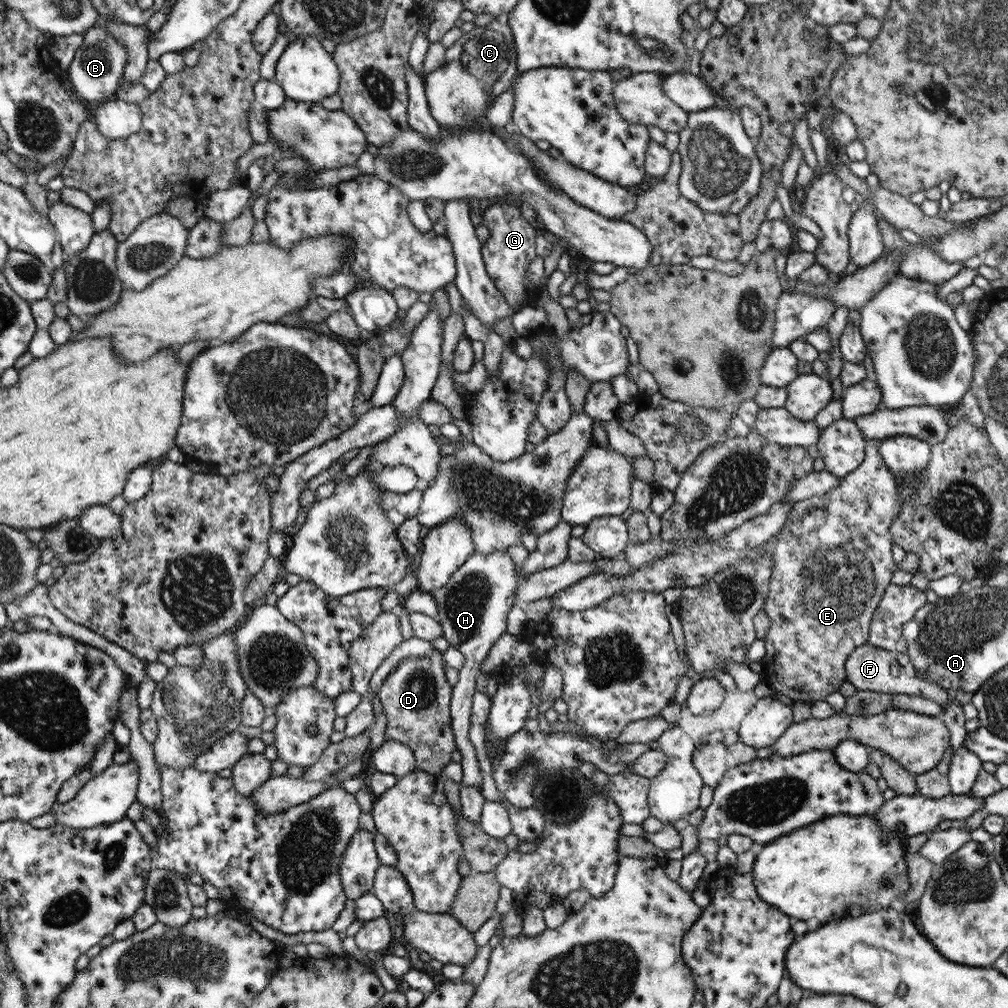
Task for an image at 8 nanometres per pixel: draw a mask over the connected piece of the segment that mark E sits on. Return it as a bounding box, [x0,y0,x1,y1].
[760,440,902,704]

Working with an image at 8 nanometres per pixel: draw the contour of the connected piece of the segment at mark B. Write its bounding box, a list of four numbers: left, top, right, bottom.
[68,17,128,103]

